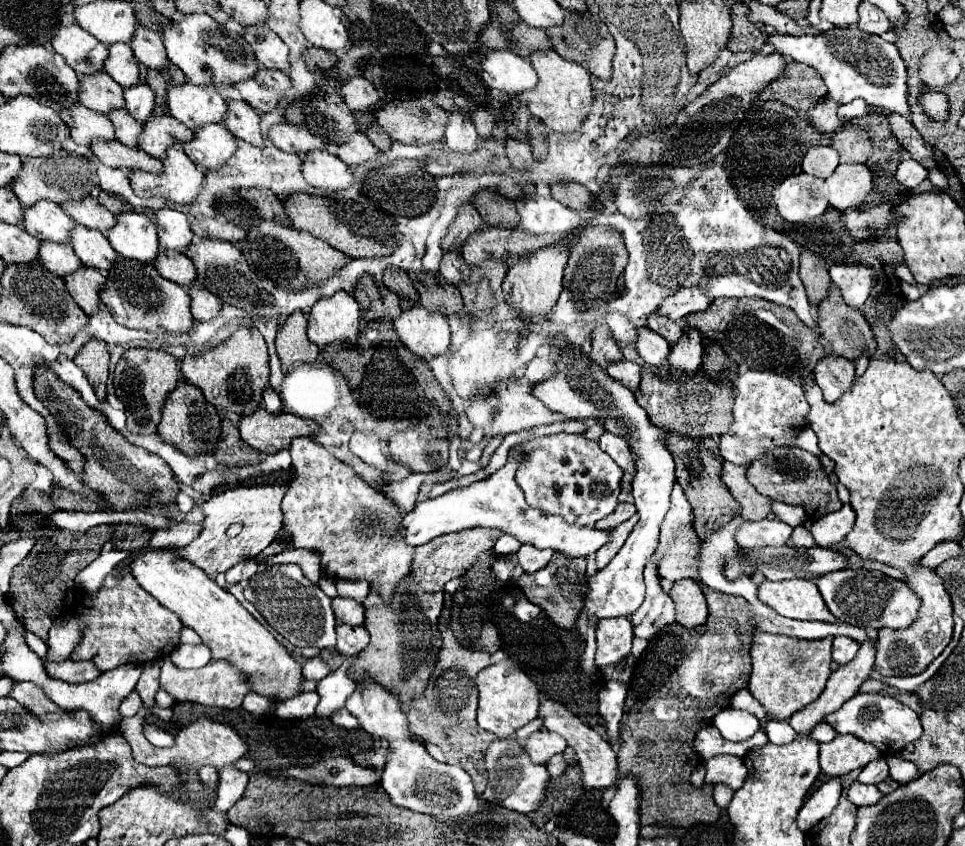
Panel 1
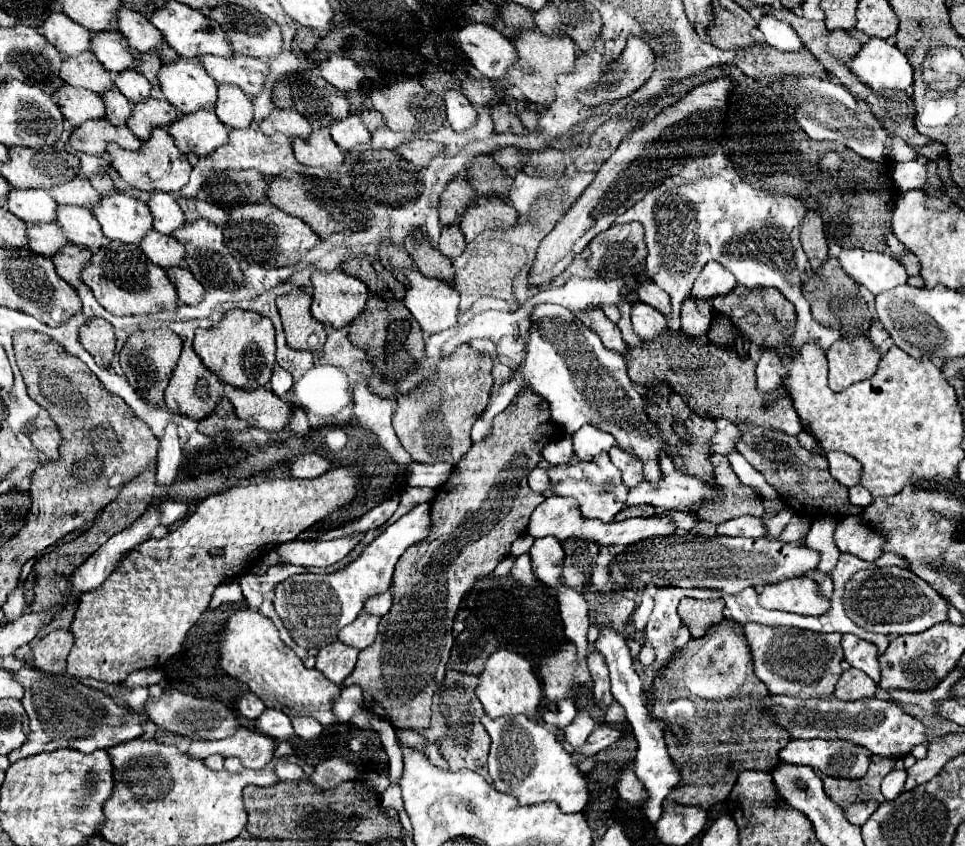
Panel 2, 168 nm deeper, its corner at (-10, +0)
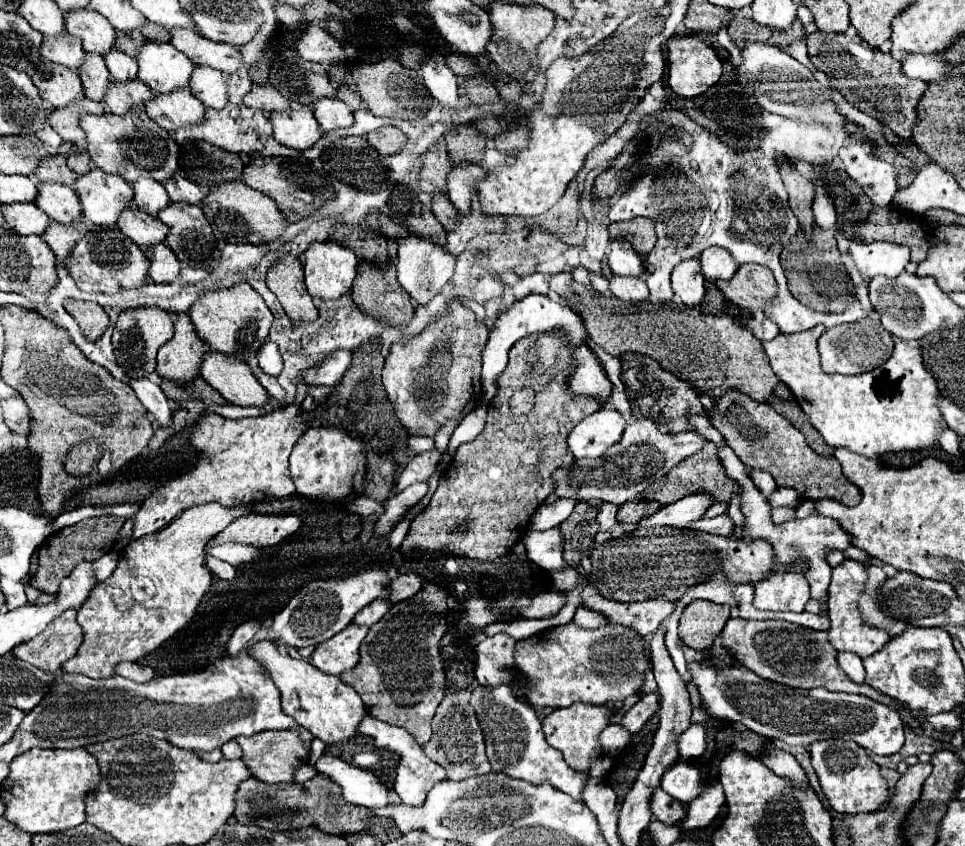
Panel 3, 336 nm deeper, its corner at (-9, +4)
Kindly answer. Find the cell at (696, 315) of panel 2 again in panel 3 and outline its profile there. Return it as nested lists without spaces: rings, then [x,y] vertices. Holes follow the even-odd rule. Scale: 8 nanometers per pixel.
[[[698,258],[680,262],[672,272],[672,290],[688,308],[700,308],[704,302],[704,278],[700,274]]]

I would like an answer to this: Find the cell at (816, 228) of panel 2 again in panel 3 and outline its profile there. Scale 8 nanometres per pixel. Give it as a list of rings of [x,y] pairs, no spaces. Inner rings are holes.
[[[792,170],[782,172],[786,192],[790,196],[790,210],[800,222],[800,230],[804,236],[810,236],[814,230],[814,214],[812,214],[812,204],[814,204],[814,184],[800,176],[794,174]]]

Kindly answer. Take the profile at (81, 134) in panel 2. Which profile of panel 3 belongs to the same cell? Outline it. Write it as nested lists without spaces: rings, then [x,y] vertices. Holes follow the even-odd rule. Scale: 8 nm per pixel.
[[[82,98],[82,102],[72,102],[70,106],[62,110],[52,110],[50,114],[50,126],[62,136],[64,142],[78,144],[84,142],[84,130],[80,126],[80,118],[86,114],[106,114],[104,106],[100,102]]]

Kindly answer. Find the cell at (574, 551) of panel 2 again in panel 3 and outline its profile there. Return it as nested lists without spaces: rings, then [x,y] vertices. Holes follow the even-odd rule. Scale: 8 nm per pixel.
[[[578,502],[574,514],[560,526],[566,548],[568,566],[580,562],[580,554],[574,554],[574,548],[594,548],[594,536],[600,530],[596,522],[596,508],[586,502]]]

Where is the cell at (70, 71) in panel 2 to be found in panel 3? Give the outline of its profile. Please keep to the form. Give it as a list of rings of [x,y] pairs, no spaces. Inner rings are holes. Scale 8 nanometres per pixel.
[[[64,34],[62,38],[44,38],[42,56],[54,64],[66,66],[70,70],[78,70],[84,62],[86,52],[82,50],[82,42],[78,38]]]

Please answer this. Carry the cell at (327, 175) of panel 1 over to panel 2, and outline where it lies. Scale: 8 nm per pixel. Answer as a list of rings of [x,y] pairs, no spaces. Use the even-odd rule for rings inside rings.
[[[315,126],[307,138],[291,138],[295,158],[305,166],[335,168],[343,164],[343,152],[335,146],[327,128]]]

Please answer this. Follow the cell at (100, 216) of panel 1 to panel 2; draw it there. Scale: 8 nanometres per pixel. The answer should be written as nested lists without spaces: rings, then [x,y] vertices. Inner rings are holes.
[[[75,178],[63,186],[55,186],[49,190],[51,198],[55,198],[57,204],[73,204],[73,206],[85,206],[93,208],[99,202],[99,194],[89,184],[87,178]]]

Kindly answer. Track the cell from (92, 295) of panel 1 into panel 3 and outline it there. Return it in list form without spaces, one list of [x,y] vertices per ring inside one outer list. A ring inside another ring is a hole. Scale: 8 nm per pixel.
[[[50,222],[50,230],[46,230],[44,240],[48,242],[48,246],[52,248],[52,252],[56,254],[58,262],[62,264],[70,252],[74,250],[74,242],[78,242],[84,236],[82,230],[78,230],[76,226],[62,226],[60,222]]]

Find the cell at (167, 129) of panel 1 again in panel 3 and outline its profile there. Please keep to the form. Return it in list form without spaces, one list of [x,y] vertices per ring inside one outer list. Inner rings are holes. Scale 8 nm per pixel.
[[[136,80],[136,82],[114,82],[114,86],[110,86],[110,94],[106,96],[104,108],[110,114],[124,116],[124,114],[128,114],[128,110],[132,110],[132,106],[146,104],[152,98],[154,98],[154,92],[140,80]]]

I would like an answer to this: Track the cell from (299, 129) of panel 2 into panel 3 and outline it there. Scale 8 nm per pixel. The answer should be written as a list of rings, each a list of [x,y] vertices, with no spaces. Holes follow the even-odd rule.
[[[252,86],[252,92],[244,98],[248,108],[260,112],[284,112],[290,110],[290,102],[272,86]]]

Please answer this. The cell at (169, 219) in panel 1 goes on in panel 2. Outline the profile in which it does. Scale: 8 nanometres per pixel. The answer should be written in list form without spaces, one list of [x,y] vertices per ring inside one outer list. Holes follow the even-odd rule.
[[[153,190],[149,200],[149,210],[153,214],[153,228],[165,236],[171,236],[185,222],[185,216],[177,200],[167,192]]]

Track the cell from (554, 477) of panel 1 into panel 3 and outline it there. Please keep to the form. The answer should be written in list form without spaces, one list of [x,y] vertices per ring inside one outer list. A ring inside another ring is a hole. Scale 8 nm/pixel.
[[[600,502],[598,504],[598,524],[600,524],[602,532],[608,532],[608,530],[612,530],[612,526],[618,524],[616,510],[618,510],[618,506],[614,506],[610,502]]]

